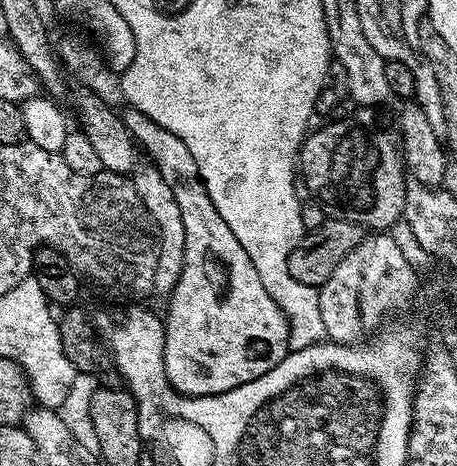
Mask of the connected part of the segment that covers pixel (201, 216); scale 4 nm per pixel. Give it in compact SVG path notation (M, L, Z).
M123 108L121 115L128 131L150 155L149 160L168 183L172 195L176 195L180 219L184 219L184 271L168 295L170 306L164 312L164 371L170 386L183 397L215 397L260 379L290 349L290 324L284 311L260 283L260 275L256 275L242 241L220 219L188 143L172 135L172 131L164 131L160 123L138 109Z

